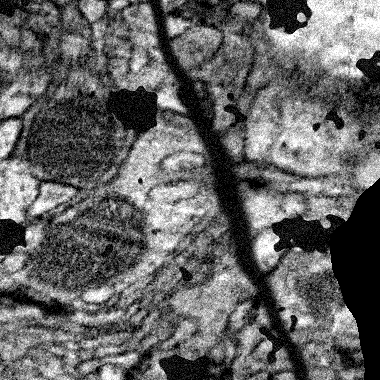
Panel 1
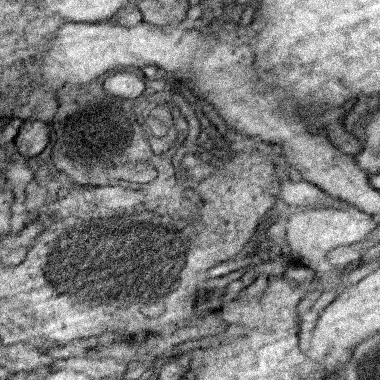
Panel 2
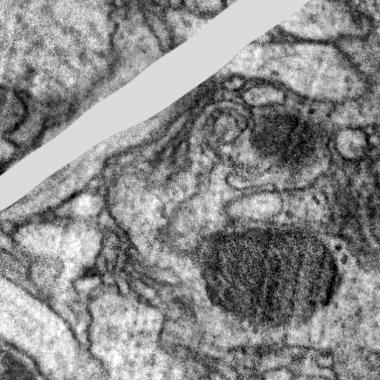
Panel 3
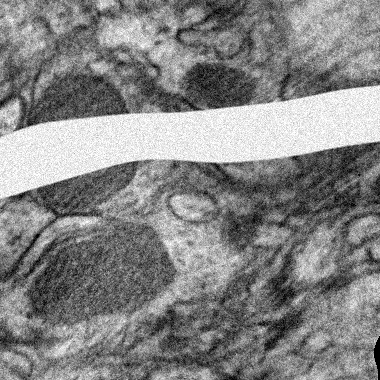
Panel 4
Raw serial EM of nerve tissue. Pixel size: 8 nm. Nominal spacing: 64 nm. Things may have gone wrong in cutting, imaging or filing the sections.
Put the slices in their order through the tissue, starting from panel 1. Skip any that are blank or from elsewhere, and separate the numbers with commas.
1, 4, 2, 3

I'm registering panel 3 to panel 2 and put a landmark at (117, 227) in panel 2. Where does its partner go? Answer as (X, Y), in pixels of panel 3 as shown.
(269, 235)

